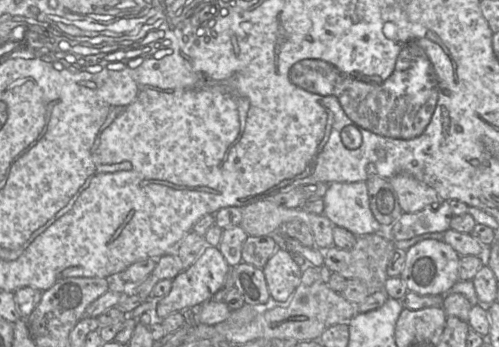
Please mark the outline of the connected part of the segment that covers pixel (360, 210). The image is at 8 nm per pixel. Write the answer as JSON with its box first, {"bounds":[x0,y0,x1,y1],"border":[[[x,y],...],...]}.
{"bounds":[323,182,392,240],"border":[[[334,182],[328,185],[328,189],[323,197],[324,212],[334,225],[350,231],[356,237],[378,234],[384,235],[392,240],[390,227],[383,227],[373,216],[368,198],[366,182]]]}

